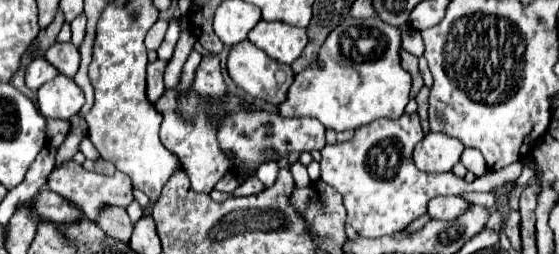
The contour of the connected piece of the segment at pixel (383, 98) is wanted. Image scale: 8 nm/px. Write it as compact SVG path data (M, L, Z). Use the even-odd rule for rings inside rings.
M379 16L343 20L327 36L319 58L295 76L287 92L287 100L279 104L279 114L289 118L317 118L325 128L335 132L357 130L377 118L399 118L409 102L411 90L411 76L401 68L399 48L401 30L389 26ZM365 30L367 36L361 36ZM339 40L373 40L375 44L365 52L357 52L357 46L351 42L351 50L343 52L343 48L339 48Z

